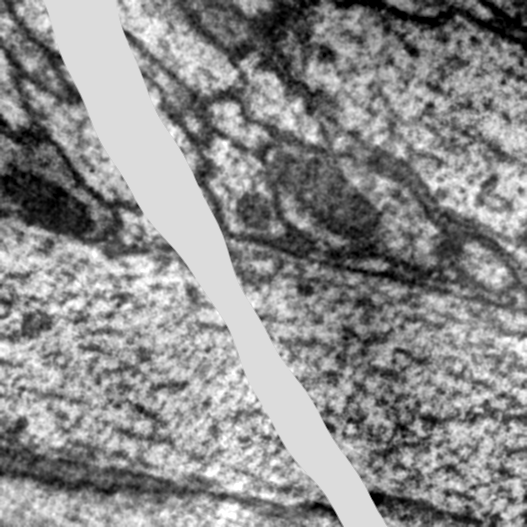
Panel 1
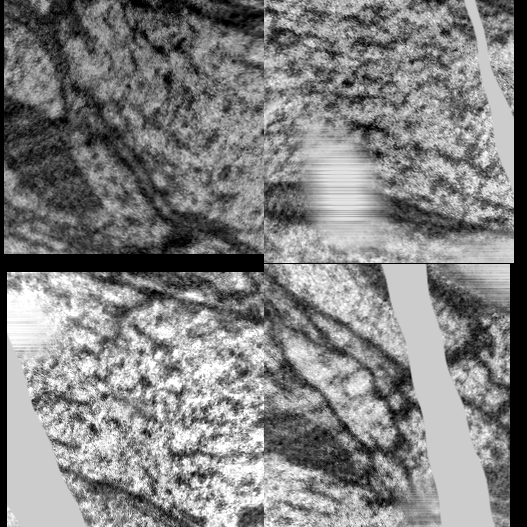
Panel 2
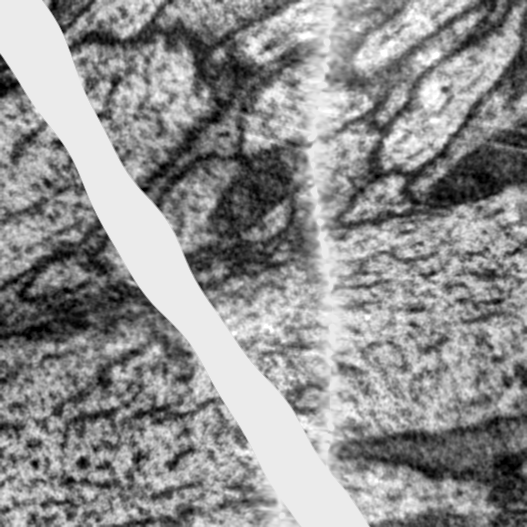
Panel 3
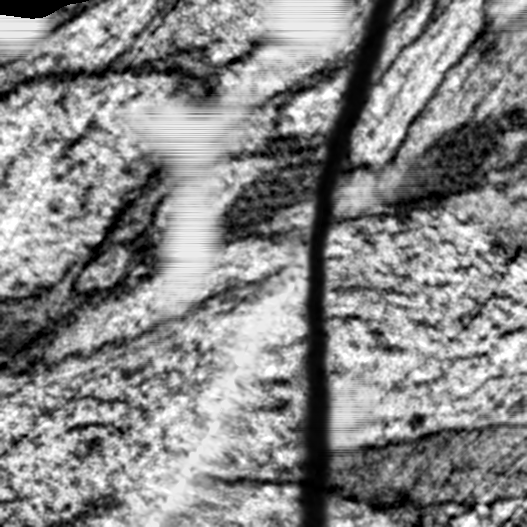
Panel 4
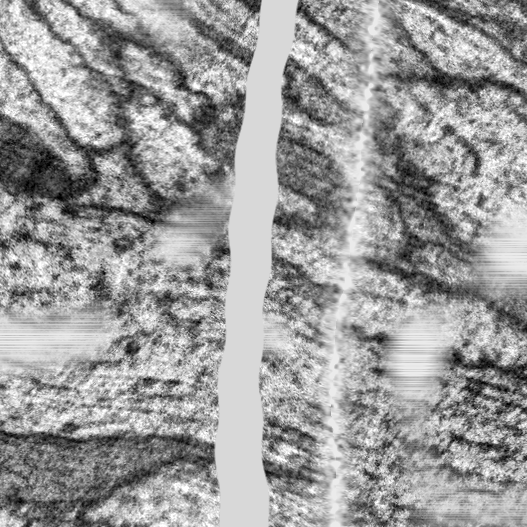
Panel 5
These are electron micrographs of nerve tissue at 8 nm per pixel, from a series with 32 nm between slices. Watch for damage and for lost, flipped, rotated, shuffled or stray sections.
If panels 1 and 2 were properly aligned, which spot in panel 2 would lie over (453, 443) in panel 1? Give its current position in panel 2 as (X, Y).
(174, 446)

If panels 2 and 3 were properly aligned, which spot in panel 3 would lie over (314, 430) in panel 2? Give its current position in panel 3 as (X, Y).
(479, 156)

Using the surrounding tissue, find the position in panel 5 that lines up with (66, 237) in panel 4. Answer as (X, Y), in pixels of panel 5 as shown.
(478, 232)

